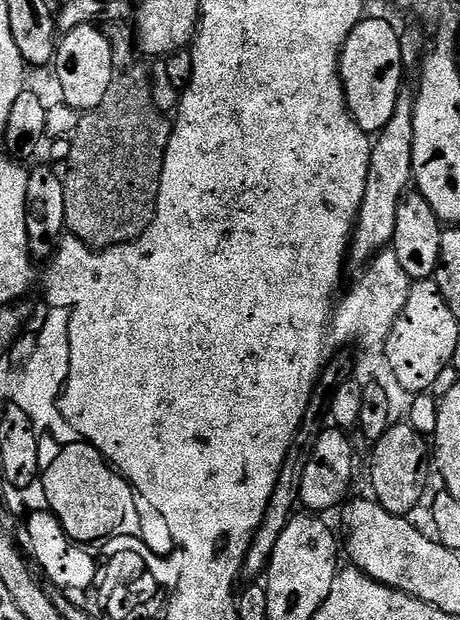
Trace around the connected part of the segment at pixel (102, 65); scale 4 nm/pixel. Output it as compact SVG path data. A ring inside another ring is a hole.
M87 24L63 33L54 59L56 80L60 83L63 103L83 114L92 111L106 98L112 77L112 42L107 35L100 33L99 27Z

